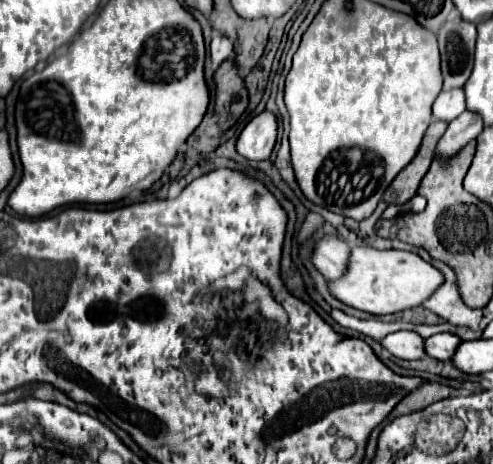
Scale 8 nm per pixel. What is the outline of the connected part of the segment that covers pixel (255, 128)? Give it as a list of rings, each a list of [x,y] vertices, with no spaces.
[[[262,111],[256,115],[240,133],[236,149],[242,157],[252,161],[268,159],[278,137],[278,119],[272,111]]]

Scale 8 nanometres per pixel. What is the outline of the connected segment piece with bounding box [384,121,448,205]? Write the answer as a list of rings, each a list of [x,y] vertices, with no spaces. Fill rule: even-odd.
[[[432,121],[430,123],[430,127],[428,127],[428,131],[426,131],[426,135],[422,139],[422,145],[420,145],[416,157],[396,175],[396,179],[392,181],[392,185],[384,191],[384,201],[386,203],[402,205],[410,197],[416,195],[416,189],[418,189],[422,177],[430,169],[430,163],[432,163],[436,145],[438,145],[440,137],[444,135],[444,129],[446,127],[448,127],[446,121]]]

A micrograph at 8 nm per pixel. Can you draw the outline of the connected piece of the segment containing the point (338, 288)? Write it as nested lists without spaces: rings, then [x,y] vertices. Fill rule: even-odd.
[[[354,247],[344,277],[338,281],[330,281],[328,285],[332,295],[344,301],[346,305],[372,315],[386,315],[422,305],[442,283],[444,275],[440,273],[440,269],[424,261],[418,253],[398,249],[380,251],[374,247]]]

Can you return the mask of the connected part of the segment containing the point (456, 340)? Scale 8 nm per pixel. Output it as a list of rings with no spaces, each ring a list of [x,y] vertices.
[[[438,333],[438,335],[432,335],[426,339],[426,353],[434,359],[448,361],[448,359],[452,359],[456,345],[460,345],[460,343],[462,343],[462,339],[452,333]]]

